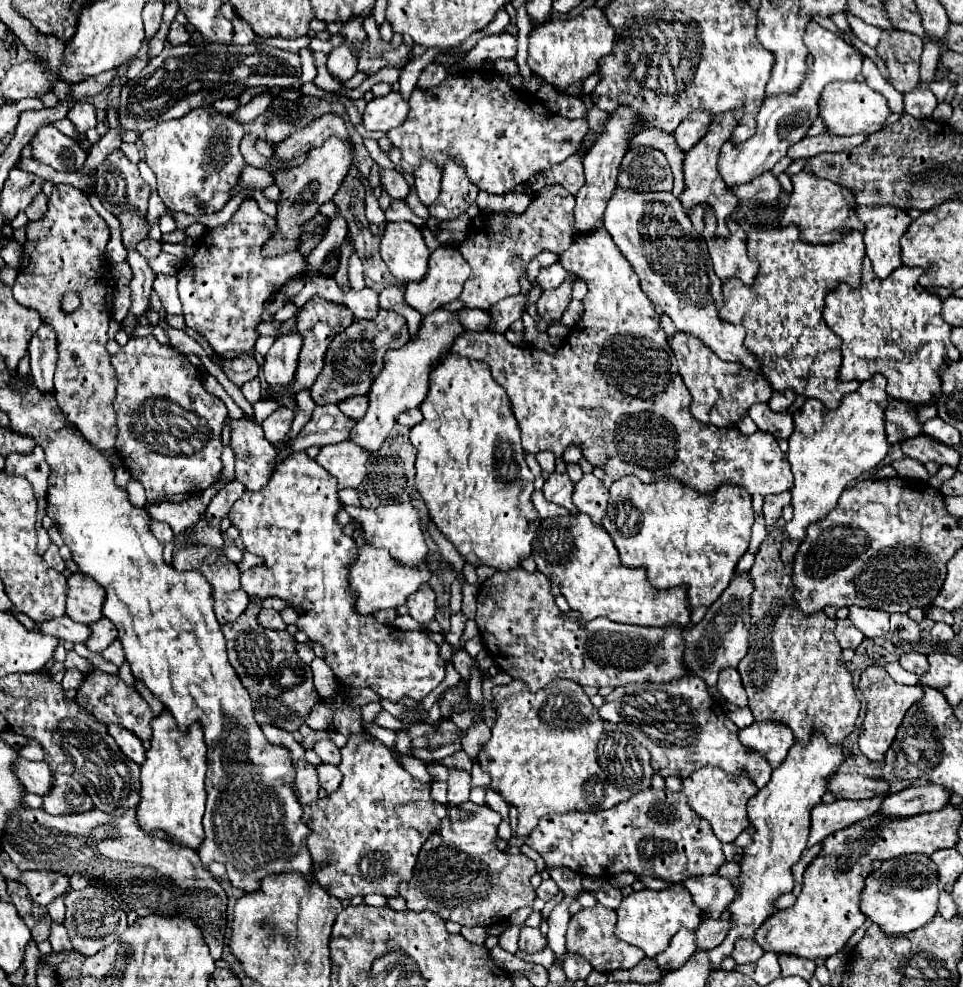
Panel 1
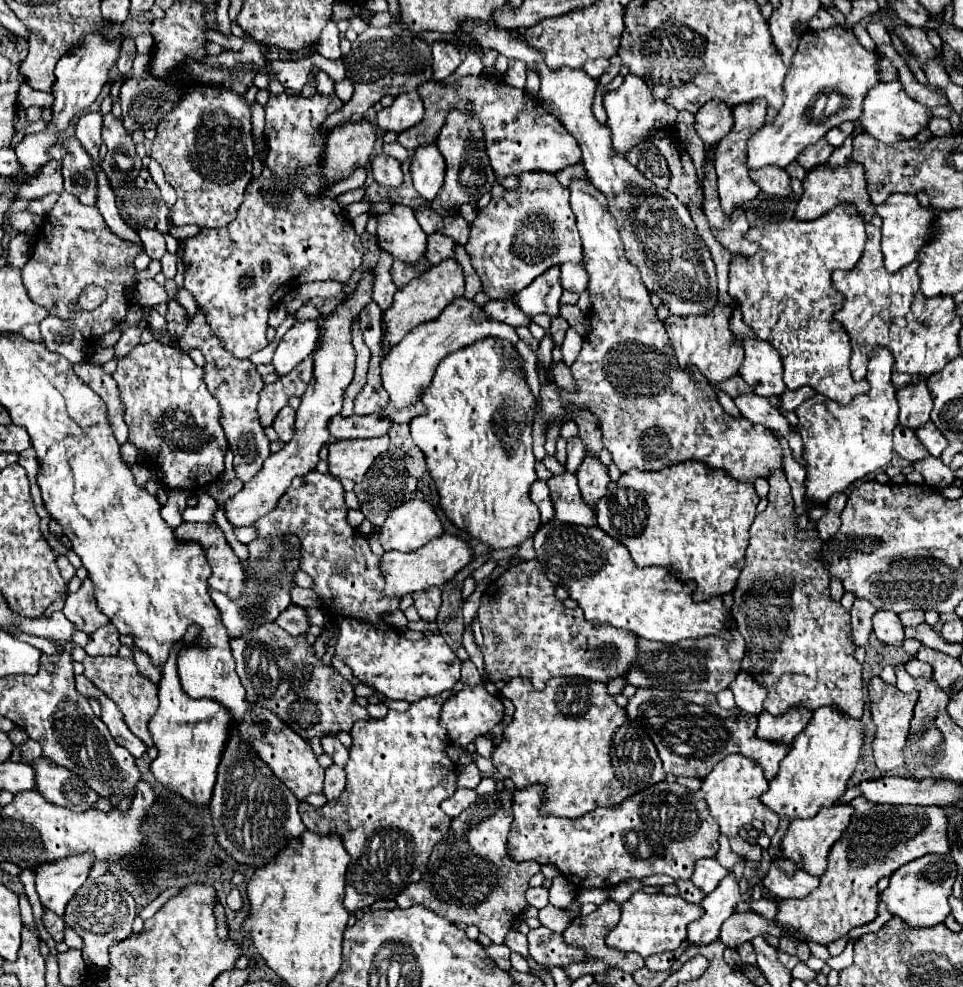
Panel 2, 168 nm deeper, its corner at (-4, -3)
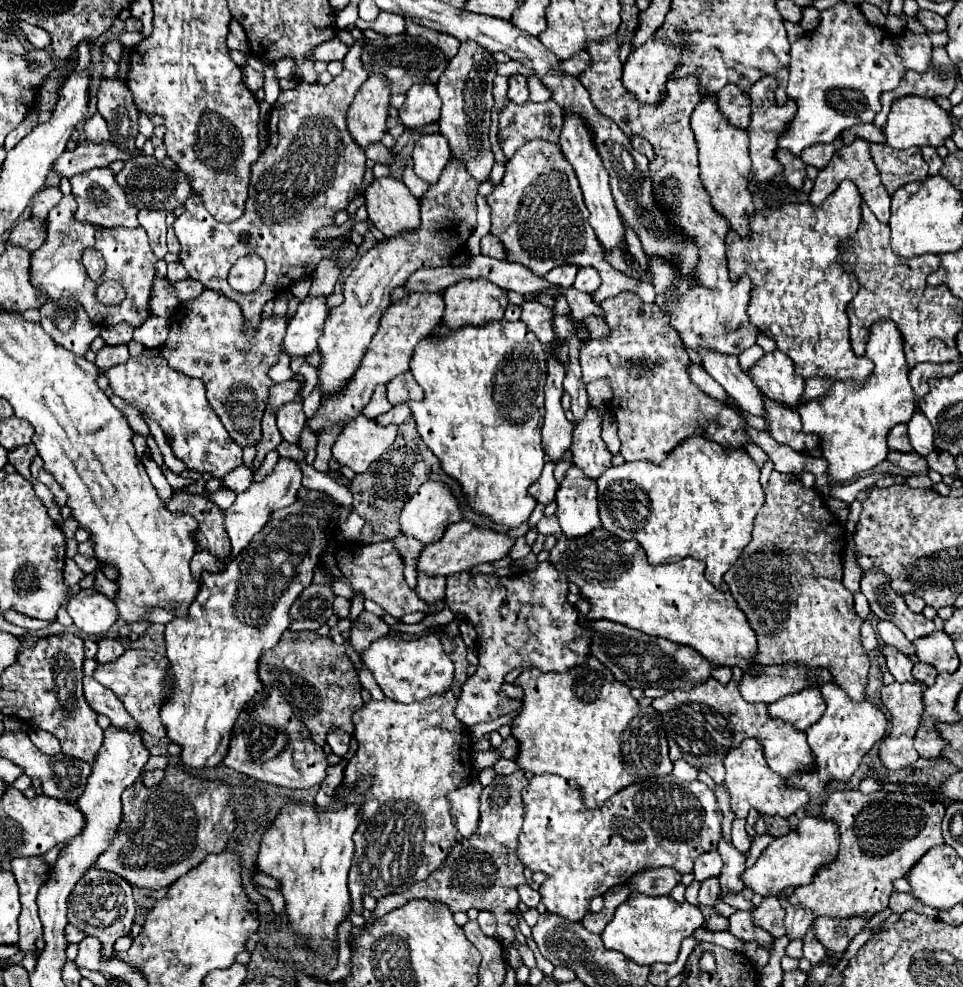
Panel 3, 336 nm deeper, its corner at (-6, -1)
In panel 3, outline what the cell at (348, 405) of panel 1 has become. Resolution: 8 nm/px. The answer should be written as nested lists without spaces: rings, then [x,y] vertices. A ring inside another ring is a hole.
[[[380,384],[380,386],[376,386],[376,390],[374,390],[370,402],[364,406],[362,414],[364,414],[366,418],[376,418],[376,416],[388,412],[390,408],[392,408],[392,406],[390,406],[390,402],[388,402],[388,398],[386,398],[386,386]]]

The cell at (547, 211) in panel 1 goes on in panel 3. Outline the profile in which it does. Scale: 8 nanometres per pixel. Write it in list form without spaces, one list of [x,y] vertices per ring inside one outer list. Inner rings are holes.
[[[532,140],[516,152],[506,164],[506,174],[502,184],[486,196],[488,206],[492,208],[492,228],[490,234],[496,236],[506,252],[506,262],[516,262],[532,270],[534,276],[544,276],[552,268],[562,264],[574,266],[596,266],[600,272],[602,284],[592,294],[596,306],[606,298],[618,296],[618,292],[632,290],[644,302],[654,302],[656,292],[650,282],[636,280],[620,270],[616,270],[602,252],[590,224],[588,208],[580,196],[580,186],[568,160],[558,146],[544,140]]]

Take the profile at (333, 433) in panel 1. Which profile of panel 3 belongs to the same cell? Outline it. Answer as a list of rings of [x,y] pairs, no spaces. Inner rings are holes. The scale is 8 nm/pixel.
[[[398,404],[398,406],[394,406],[390,412],[386,412],[384,416],[378,416],[376,418],[376,422],[380,424],[380,426],[390,426],[390,424],[402,424],[406,418],[410,418],[410,408],[406,406],[406,404]]]

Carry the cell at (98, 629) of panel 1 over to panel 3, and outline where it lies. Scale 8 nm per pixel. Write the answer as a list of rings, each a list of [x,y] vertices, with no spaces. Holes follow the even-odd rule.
[[[100,636],[100,638],[96,640],[96,644],[98,644],[96,660],[102,662],[102,664],[108,662],[108,660],[112,660],[112,658],[116,658],[116,656],[122,656],[124,650],[126,650],[118,640],[114,640],[114,638],[106,638],[106,636]]]

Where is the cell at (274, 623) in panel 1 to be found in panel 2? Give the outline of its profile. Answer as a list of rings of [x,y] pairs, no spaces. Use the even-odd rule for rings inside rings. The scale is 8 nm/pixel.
[[[292,604],[290,608],[286,608],[286,610],[276,618],[276,624],[278,624],[282,630],[286,630],[288,634],[292,634],[292,636],[306,634],[306,630],[310,628],[306,608],[296,606],[296,604]]]

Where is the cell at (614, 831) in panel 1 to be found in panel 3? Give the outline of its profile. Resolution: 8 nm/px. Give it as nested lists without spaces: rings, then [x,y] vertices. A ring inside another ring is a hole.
[[[544,774],[534,776],[522,790],[522,802],[524,826],[518,838],[516,856],[532,872],[540,870],[548,874],[548,880],[540,886],[542,904],[550,914],[566,920],[582,920],[594,896],[602,896],[616,884],[626,884],[634,874],[642,870],[670,866],[680,874],[692,872],[694,860],[702,852],[716,850],[720,842],[722,812],[716,804],[714,792],[698,780],[678,782],[674,776],[662,776],[654,782],[630,784],[628,788],[624,788],[624,792],[618,792],[616,796],[606,800],[602,808],[588,810],[584,808],[584,804],[580,804],[576,782],[556,774]]]

